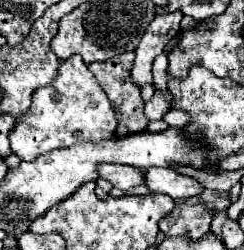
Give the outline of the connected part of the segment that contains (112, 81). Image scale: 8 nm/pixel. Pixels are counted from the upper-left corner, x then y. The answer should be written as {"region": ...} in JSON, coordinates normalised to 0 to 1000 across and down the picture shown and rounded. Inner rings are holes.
{"region":[[[480,216],[471,232],[439,248],[389,248],[365,256],[365,280],[389,296],[398,328],[414,328],[430,376],[447,384],[455,416],[471,424],[488,504],[471,544],[496,552],[504,536],[553,536],[570,520],[594,520],[611,480],[586,456],[586,392],[578,352],[537,320],[537,272],[545,272],[553,216]]]}

